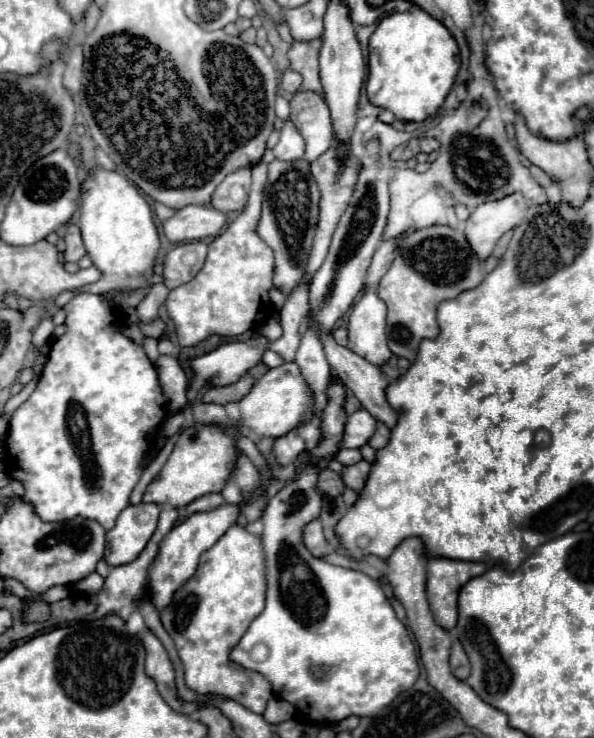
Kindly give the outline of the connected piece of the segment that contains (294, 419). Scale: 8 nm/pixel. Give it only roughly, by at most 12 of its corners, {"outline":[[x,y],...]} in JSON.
{"outline":[[296,363],[268,369],[240,401],[242,427],[282,437],[314,417]]}

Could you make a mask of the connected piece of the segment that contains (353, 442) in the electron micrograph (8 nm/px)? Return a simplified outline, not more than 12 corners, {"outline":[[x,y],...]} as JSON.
{"outline":[[366,409],[346,421],[342,445],[360,449],[374,435],[376,419]]}

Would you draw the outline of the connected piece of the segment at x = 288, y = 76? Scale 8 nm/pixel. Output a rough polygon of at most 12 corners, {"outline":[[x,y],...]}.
{"outline":[[292,69],[282,71],[282,89],[296,93],[302,75]]}

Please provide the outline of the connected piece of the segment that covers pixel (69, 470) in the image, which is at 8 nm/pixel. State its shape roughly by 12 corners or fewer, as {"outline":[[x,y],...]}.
{"outline":[[94,293],[14,411],[6,473],[46,523],[130,505],[166,415]]}

